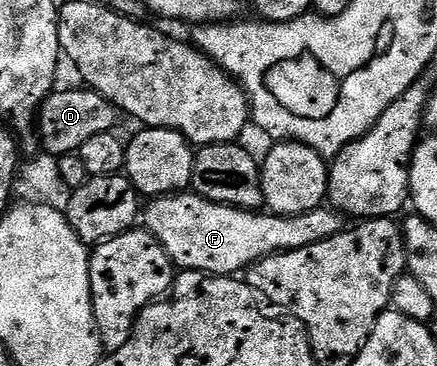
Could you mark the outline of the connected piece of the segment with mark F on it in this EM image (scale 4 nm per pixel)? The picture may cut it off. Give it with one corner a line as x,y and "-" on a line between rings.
183,192
149,199
144,206
144,228
168,252
175,267
234,276
270,254
308,248
308,244
320,244
320,240
336,236
344,228
344,218
326,204
312,212
285,218
283,214
238,210
235,206
210,202
193,192

